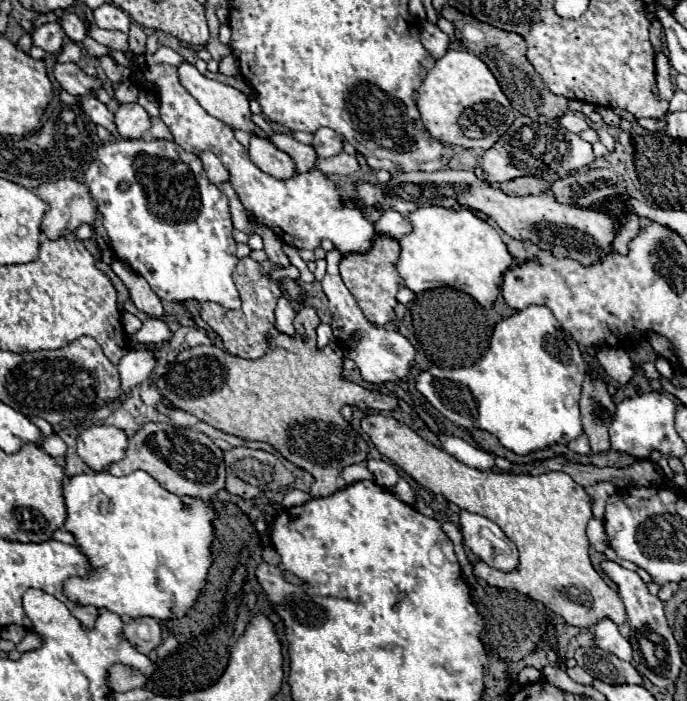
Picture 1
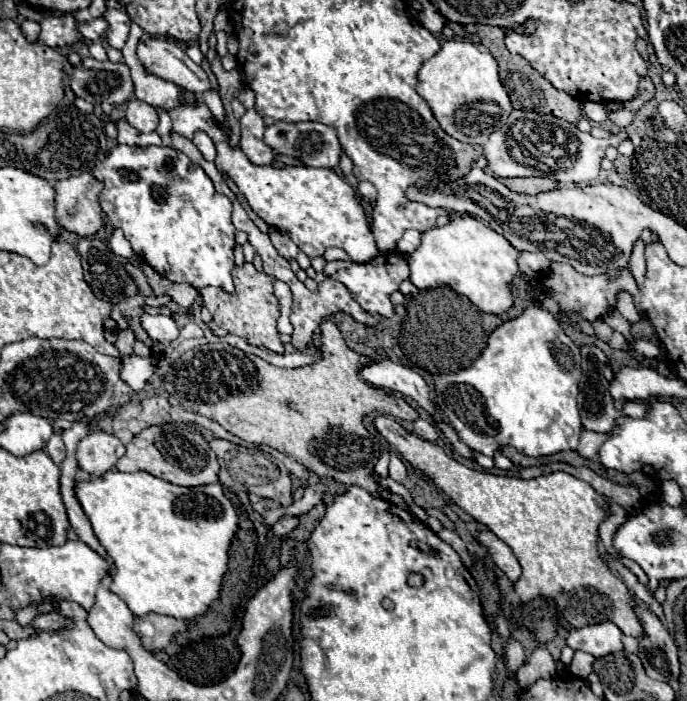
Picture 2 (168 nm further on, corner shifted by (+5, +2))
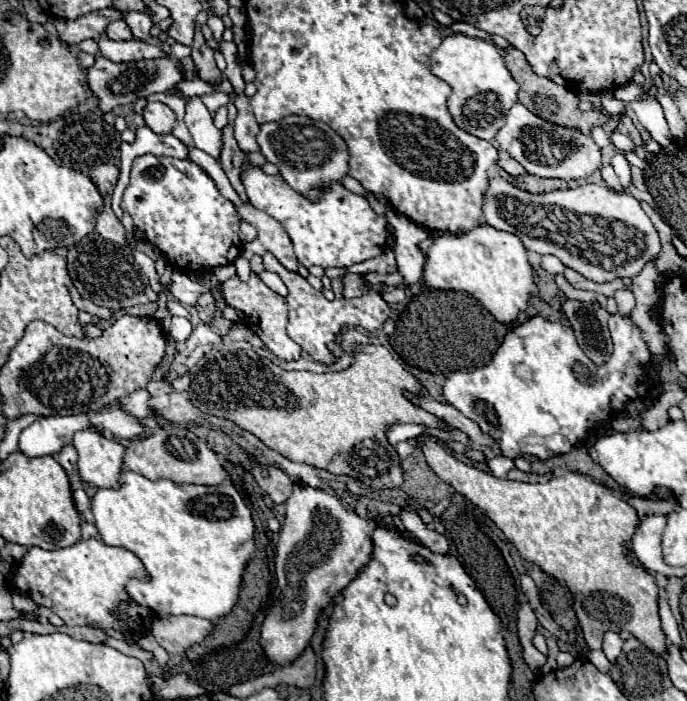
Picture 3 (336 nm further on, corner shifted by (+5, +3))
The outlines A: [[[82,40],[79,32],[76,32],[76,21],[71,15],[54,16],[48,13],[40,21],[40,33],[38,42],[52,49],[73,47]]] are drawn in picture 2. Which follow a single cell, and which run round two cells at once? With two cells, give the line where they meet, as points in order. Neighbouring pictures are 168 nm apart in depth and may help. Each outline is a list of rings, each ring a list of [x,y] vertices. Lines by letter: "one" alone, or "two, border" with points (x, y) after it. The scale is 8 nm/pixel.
A: one

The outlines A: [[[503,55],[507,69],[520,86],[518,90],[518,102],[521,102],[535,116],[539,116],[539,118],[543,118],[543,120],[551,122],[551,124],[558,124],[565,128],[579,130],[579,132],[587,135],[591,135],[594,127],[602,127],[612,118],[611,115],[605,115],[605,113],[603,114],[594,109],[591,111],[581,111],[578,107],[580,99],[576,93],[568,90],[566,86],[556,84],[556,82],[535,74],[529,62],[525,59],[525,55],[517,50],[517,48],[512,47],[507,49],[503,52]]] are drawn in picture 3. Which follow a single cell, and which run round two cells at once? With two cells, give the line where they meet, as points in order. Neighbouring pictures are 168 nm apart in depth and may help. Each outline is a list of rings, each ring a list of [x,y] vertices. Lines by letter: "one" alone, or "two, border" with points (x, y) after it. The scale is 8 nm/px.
A: one

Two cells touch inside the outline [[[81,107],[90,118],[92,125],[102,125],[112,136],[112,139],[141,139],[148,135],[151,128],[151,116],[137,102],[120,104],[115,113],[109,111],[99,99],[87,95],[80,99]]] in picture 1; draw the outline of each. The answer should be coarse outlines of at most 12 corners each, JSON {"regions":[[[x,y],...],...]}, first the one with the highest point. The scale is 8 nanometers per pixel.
{"regions":[[[94,94],[81,98],[81,107],[94,127],[102,125],[112,139],[123,140],[115,113]],[[137,102],[115,111],[123,139],[148,135],[151,116]]]}

